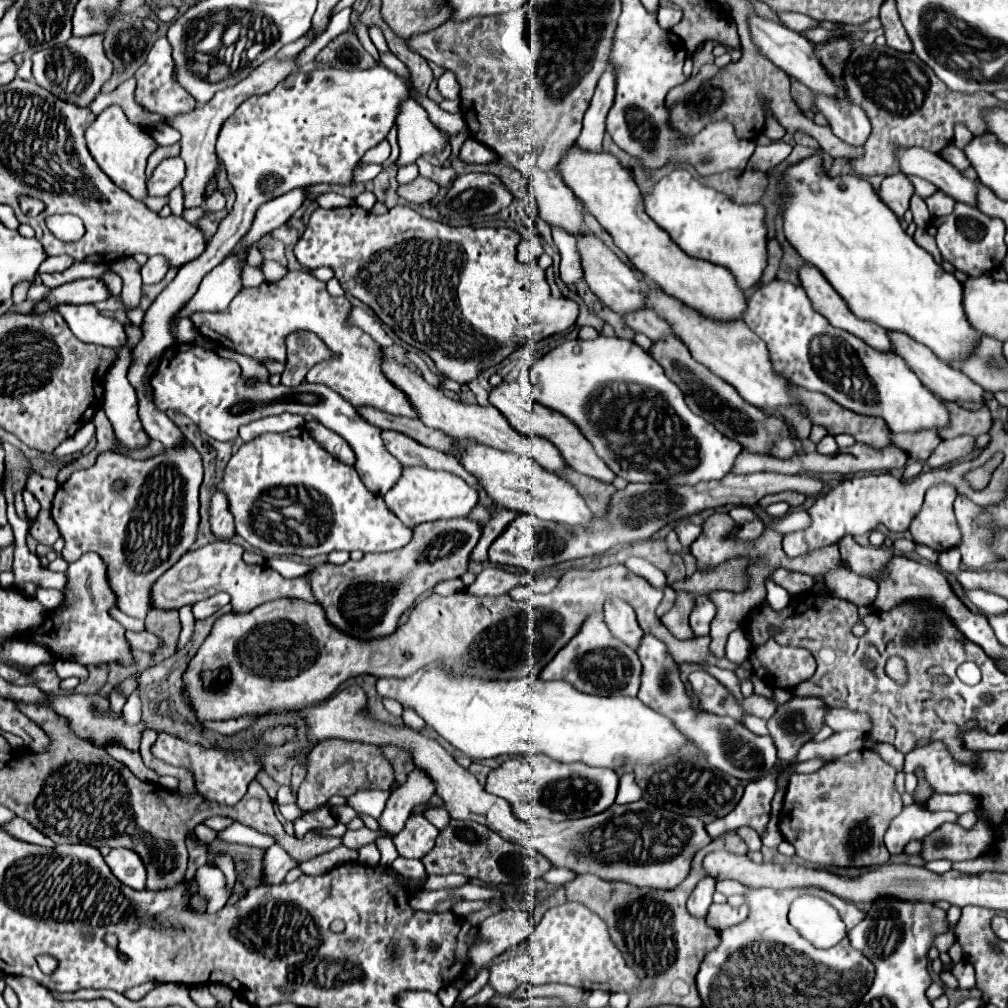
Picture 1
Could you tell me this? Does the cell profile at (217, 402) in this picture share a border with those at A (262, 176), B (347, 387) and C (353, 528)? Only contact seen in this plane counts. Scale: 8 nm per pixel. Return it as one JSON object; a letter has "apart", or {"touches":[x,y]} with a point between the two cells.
{"A":{"touches":[153,397]},"B":{"touches":[333,391]},"C":{"touches":[365,485]}}

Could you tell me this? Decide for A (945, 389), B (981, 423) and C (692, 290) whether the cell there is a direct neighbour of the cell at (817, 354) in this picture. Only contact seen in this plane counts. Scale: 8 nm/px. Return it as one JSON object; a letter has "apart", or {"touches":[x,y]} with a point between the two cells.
{"A":{"touches":[917,376]},"B":{"touches":[948,416]},"C":{"touches":[745,309]}}

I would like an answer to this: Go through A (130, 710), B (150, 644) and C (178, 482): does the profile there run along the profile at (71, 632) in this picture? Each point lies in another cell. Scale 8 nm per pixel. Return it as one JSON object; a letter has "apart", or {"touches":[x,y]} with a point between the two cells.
{"A":"apart","B":{"touches":[127,641]},"C":{"touches":[106,571]}}

